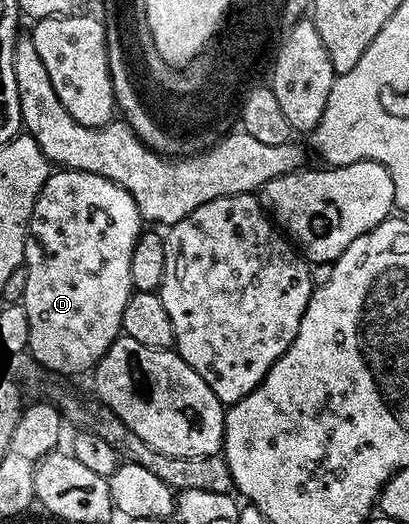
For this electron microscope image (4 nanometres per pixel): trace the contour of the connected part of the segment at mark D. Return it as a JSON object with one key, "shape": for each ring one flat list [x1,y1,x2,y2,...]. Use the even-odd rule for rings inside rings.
{"shape":[[61,168,59,171,49,172,42,191,38,191,38,199,34,199,34,211,28,220,28,234,24,240,24,263,22,268,26,271,26,291,22,304,26,311,26,319,30,319,30,339,27,352,34,360,52,373,73,375,95,370,96,364,106,355,106,351,116,342,122,333,122,311,126,311,126,303,132,298,133,287,130,279,130,255,134,253,134,243,142,232,142,218,134,199,118,183,106,179,102,175,82,173,78,169]]}

